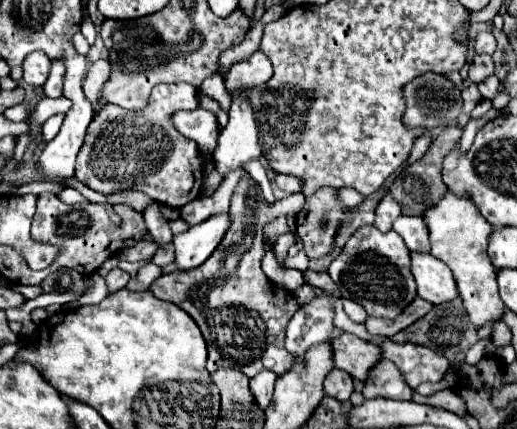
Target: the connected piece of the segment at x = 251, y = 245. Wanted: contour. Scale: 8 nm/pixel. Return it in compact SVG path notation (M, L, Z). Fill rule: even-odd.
M248 175L238 183L232 203L230 203L230 227L226 231L226 237L220 241L216 251L202 263L202 267L196 267L194 271L174 271L174 273L164 273L160 275L152 285L150 291L162 299L178 305L184 309L200 327L206 345L208 345L208 363L206 369L214 373L218 367L228 367L228 369L238 369L248 377L258 375L260 371L268 369L274 371L278 377L290 371L292 361L290 355L286 355L284 349L284 333L286 333L286 319L290 319L290 313L294 313L300 305L294 299L294 293L290 293L284 287L274 285L262 271L262 257L266 253L266 243L264 243L264 225L278 219L286 213L294 213L296 209L304 207L305 197L302 193L296 193L289 197L276 201L273 205L268 205L260 185L250 179Z

